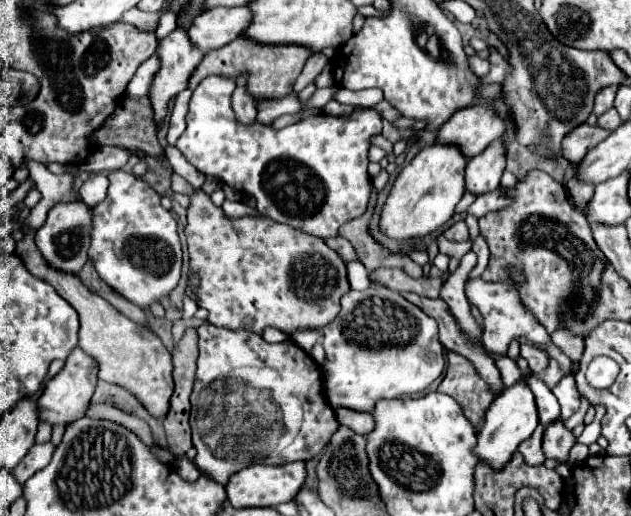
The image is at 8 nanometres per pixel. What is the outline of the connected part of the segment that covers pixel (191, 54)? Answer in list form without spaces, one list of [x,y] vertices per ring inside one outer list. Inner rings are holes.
[[[177,25],[177,29],[171,31],[171,33],[159,43],[159,47],[157,47],[155,53],[157,53],[157,57],[159,57],[159,69],[157,69],[155,77],[153,77],[153,83],[151,83],[151,87],[149,87],[147,97],[149,97],[149,101],[151,101],[151,105],[153,105],[153,111],[155,111],[155,117],[153,117],[153,119],[155,119],[155,125],[157,125],[157,129],[161,129],[161,127],[163,127],[163,119],[165,119],[165,115],[167,115],[169,101],[171,101],[177,93],[181,93],[183,89],[187,89],[187,83],[189,83],[193,71],[197,69],[197,65],[199,65],[201,59],[203,59],[203,51],[201,51],[197,45],[193,45],[193,41],[189,39],[187,27]]]

